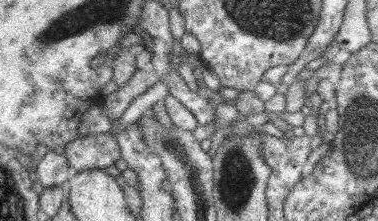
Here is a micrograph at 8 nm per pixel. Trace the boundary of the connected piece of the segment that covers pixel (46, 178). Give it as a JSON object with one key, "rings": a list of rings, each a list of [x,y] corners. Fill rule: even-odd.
{"rings":[[[49,151],[33,170],[37,174],[36,182],[44,188],[66,185],[69,179],[69,166],[63,153]]]}

